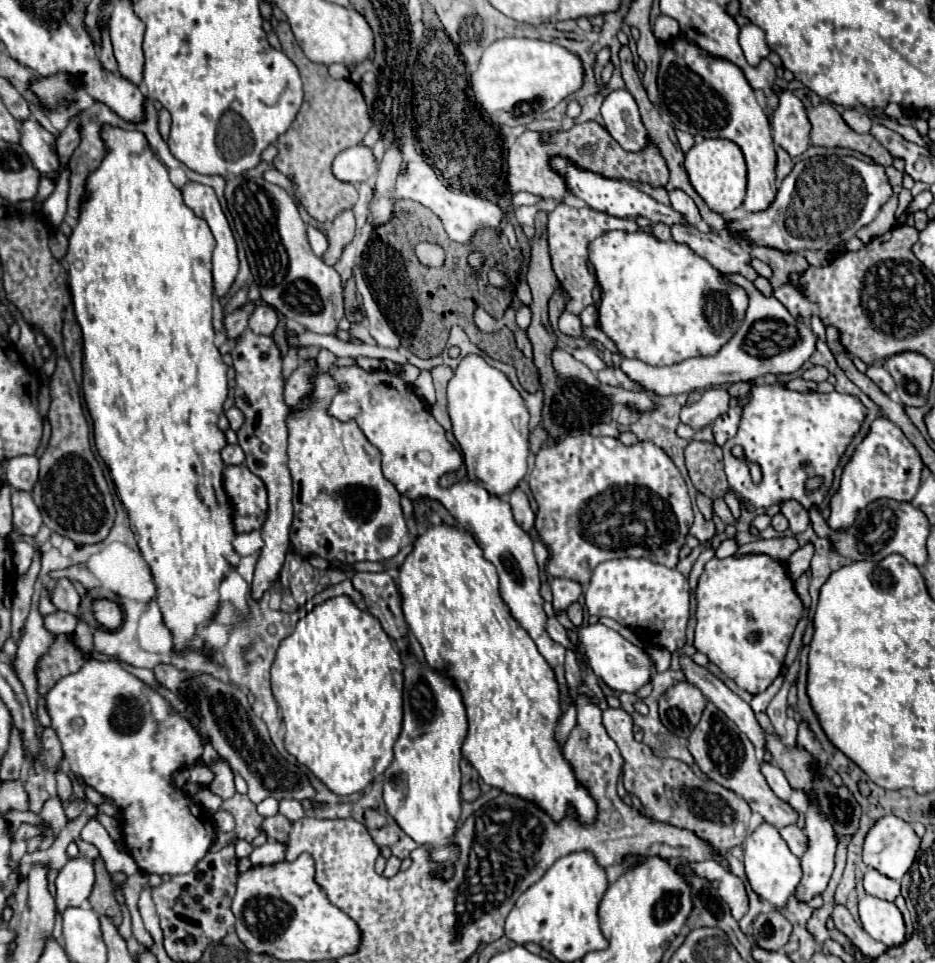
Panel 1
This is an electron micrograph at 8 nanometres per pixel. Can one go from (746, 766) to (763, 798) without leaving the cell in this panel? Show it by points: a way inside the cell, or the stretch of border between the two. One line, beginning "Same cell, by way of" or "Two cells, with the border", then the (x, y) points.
Same cell, by way of (750, 782)

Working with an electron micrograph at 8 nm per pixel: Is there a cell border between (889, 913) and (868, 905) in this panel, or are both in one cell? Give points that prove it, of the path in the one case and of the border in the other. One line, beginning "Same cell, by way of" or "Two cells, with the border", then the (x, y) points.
Same cell, by way of (879, 913)

